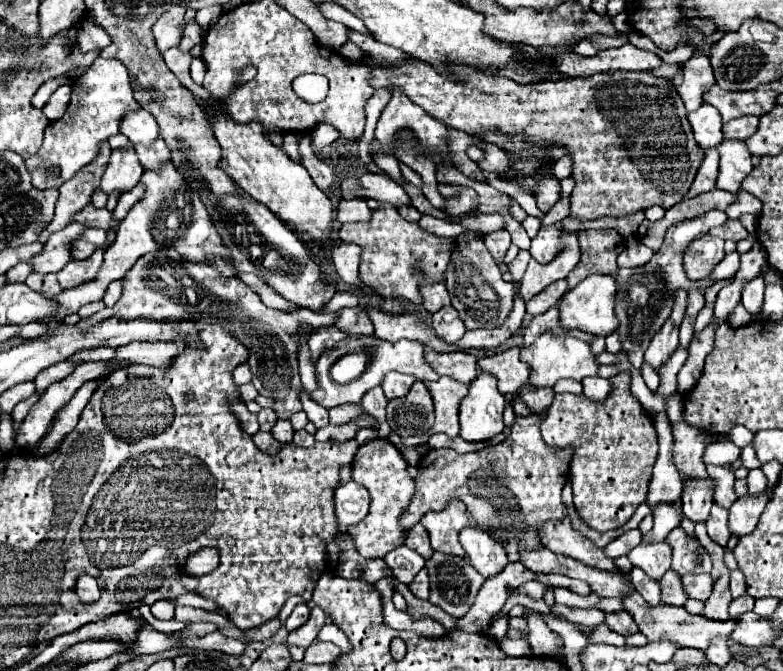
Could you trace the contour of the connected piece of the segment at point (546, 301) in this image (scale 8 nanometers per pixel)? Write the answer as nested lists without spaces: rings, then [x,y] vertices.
[[[561,279],[561,281],[557,281],[557,283],[551,283],[547,289],[543,289],[541,293],[537,293],[537,295],[527,303],[527,313],[531,313],[531,315],[545,313],[545,309],[553,307],[565,293],[567,293],[567,279]]]

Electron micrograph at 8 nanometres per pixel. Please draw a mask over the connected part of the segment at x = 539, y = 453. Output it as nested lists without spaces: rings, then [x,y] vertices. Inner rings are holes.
[[[545,413],[527,415],[527,417],[517,415],[507,439],[497,443],[497,445],[489,445],[489,447],[485,447],[481,451],[461,455],[455,449],[433,449],[433,459],[431,461],[427,457],[423,457],[419,461],[419,475],[415,477],[415,495],[411,497],[409,507],[401,513],[399,525],[407,531],[429,509],[443,509],[445,501],[449,501],[451,497],[457,497],[457,499],[461,499],[465,503],[471,517],[479,525],[485,525],[487,529],[491,529],[491,533],[505,545],[509,561],[517,561],[519,559],[517,545],[523,549],[525,543],[527,543],[525,541],[525,527],[517,527],[517,513],[523,519],[523,523],[527,527],[531,527],[533,531],[537,529],[537,525],[541,525],[541,521],[561,519],[561,517],[567,515],[567,507],[561,501],[561,489],[565,487],[565,483],[569,479],[569,463],[571,463],[571,457],[573,457],[573,449],[571,447],[549,447],[541,439],[539,425],[544,416]]]

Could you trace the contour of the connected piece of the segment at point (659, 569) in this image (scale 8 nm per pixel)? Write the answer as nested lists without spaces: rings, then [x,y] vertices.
[[[643,541],[635,549],[631,549],[627,557],[635,567],[641,567],[649,577],[659,581],[671,567],[671,545],[667,545],[665,541],[659,543]]]

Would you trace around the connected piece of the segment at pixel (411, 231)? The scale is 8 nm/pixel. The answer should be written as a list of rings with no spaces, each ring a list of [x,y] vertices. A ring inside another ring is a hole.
[[[381,205],[367,223],[345,223],[339,229],[339,237],[345,243],[357,243],[363,247],[359,265],[359,279],[363,283],[373,287],[381,297],[405,297],[413,303],[421,303],[419,285],[423,283],[423,277],[443,281],[453,249],[453,239],[421,231],[417,223],[405,221],[393,205]]]

